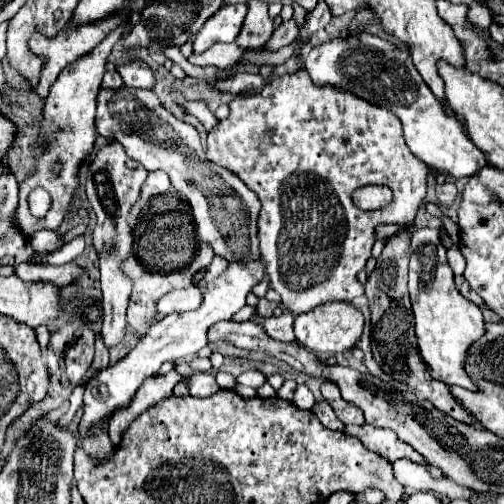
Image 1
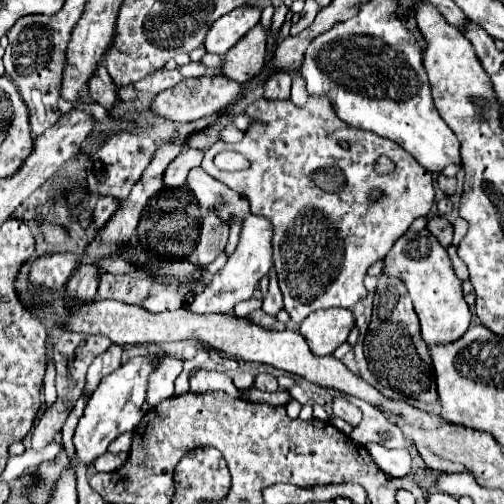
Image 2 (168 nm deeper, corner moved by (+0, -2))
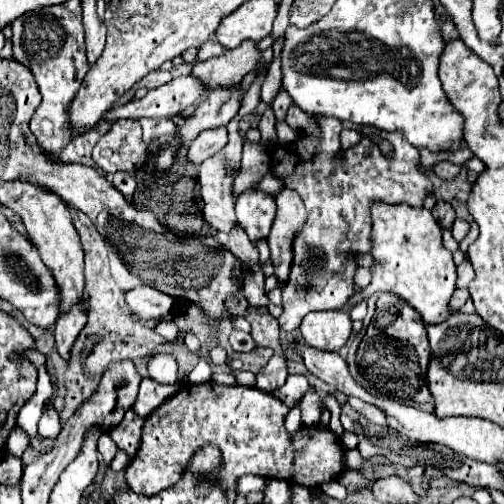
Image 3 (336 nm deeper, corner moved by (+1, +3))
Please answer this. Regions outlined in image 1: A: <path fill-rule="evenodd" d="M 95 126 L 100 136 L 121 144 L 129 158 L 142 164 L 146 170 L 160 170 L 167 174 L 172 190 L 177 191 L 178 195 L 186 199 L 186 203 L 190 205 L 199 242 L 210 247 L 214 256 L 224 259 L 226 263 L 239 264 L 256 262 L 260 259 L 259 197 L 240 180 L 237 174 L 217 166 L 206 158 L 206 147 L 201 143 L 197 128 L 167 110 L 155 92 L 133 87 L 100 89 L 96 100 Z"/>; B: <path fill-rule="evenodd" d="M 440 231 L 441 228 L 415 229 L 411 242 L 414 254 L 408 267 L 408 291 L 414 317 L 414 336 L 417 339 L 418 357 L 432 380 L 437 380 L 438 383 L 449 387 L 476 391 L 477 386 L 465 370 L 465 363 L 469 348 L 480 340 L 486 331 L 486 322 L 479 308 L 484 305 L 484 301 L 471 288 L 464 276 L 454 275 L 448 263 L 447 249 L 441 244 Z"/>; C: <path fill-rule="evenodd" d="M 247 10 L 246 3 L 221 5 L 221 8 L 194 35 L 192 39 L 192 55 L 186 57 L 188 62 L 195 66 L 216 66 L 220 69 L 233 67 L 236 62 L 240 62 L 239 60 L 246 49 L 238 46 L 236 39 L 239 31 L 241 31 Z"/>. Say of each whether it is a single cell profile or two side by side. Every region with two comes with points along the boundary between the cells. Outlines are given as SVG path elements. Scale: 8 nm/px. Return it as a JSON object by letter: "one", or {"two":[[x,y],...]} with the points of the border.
{"A":"one","B":{"two":[[454,275],[453,282],[456,289],[479,306]]},"C":{"two":[[235,41],[215,42],[200,53],[192,54]]}}

